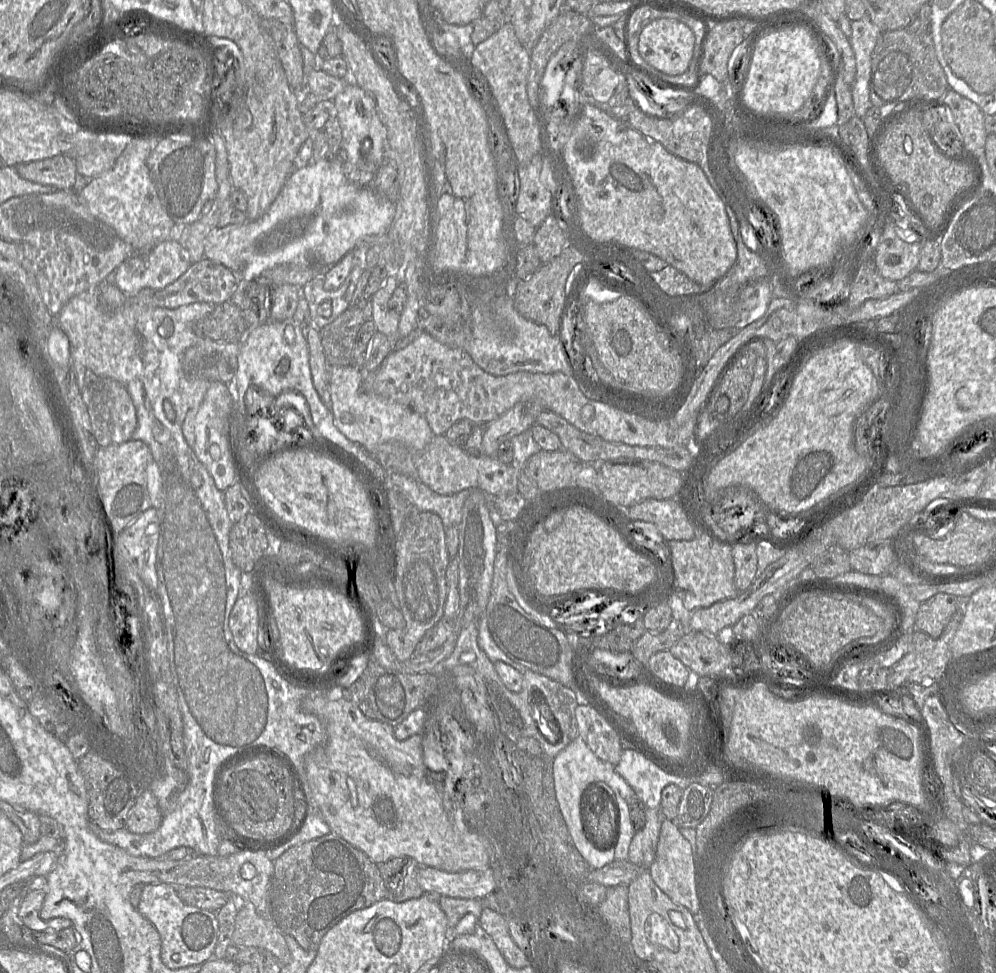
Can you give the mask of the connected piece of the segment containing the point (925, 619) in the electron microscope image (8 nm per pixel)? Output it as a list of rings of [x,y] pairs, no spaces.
[[[938,593],[927,601],[922,602],[916,614],[915,630],[924,632],[932,638],[938,638],[956,611],[961,608],[961,602],[964,600],[967,599],[960,599],[957,596],[947,593]]]

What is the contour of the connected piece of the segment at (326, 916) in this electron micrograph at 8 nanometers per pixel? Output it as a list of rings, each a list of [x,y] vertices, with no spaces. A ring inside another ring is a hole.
[[[333,832],[292,847],[274,861],[271,918],[283,934],[295,938],[304,950],[317,952],[322,937],[340,920],[385,898],[388,898],[388,890],[379,866]]]

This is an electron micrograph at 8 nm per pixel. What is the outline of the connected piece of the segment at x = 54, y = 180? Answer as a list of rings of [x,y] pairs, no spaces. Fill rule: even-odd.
[[[60,154],[15,166],[21,178],[61,190],[73,190],[77,170],[75,159]]]

